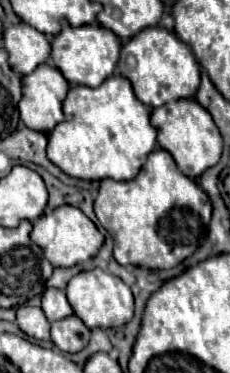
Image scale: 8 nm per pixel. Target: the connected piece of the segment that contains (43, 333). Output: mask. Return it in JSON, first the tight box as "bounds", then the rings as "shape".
{"bounds":[17,306,49,340],"shape":[[[19,306],[17,308],[17,324],[19,328],[37,340],[49,340],[49,320],[43,310],[37,306]]]}

